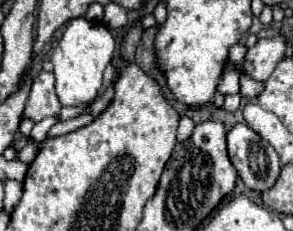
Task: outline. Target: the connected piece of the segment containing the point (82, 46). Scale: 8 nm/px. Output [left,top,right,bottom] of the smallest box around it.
[51,18,115,106]

